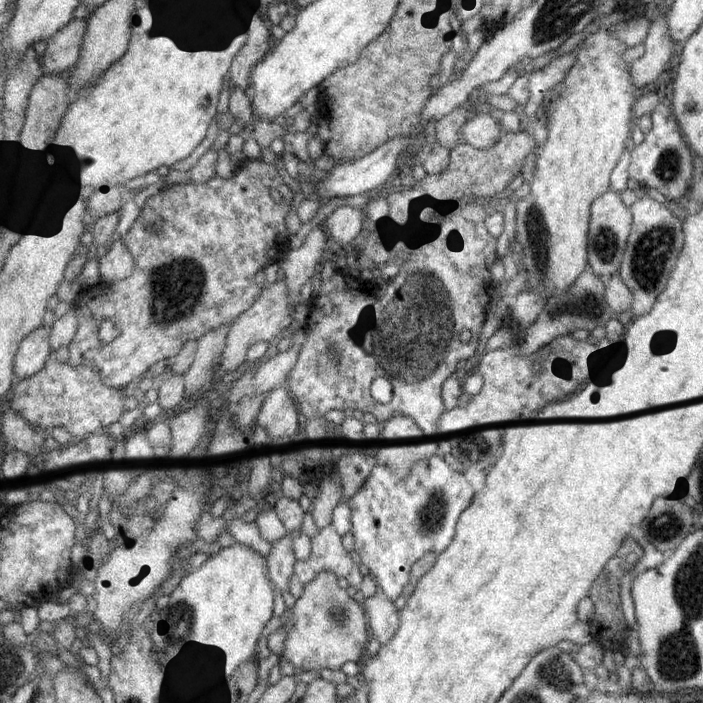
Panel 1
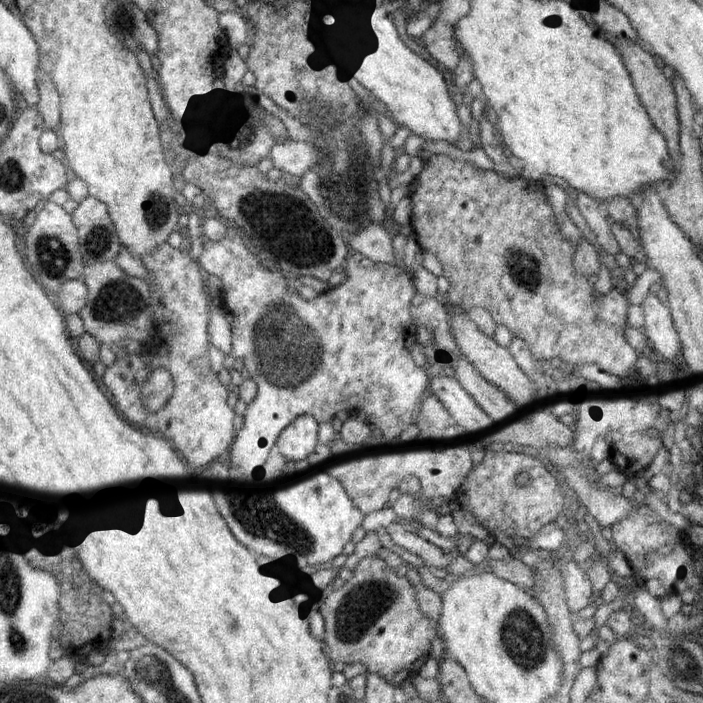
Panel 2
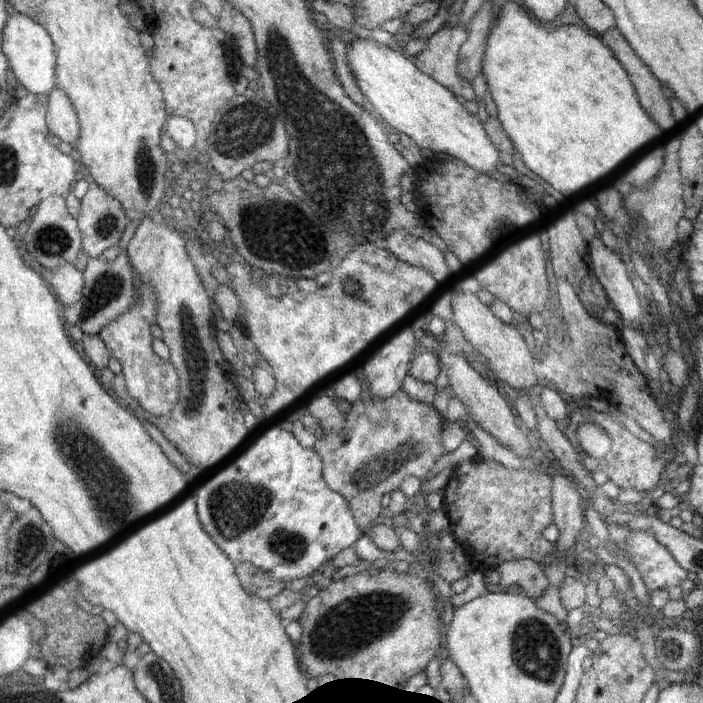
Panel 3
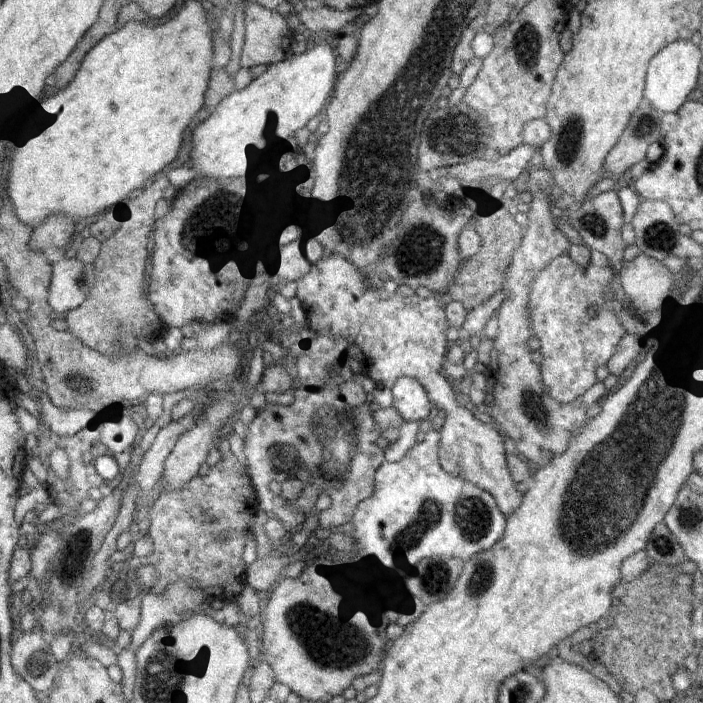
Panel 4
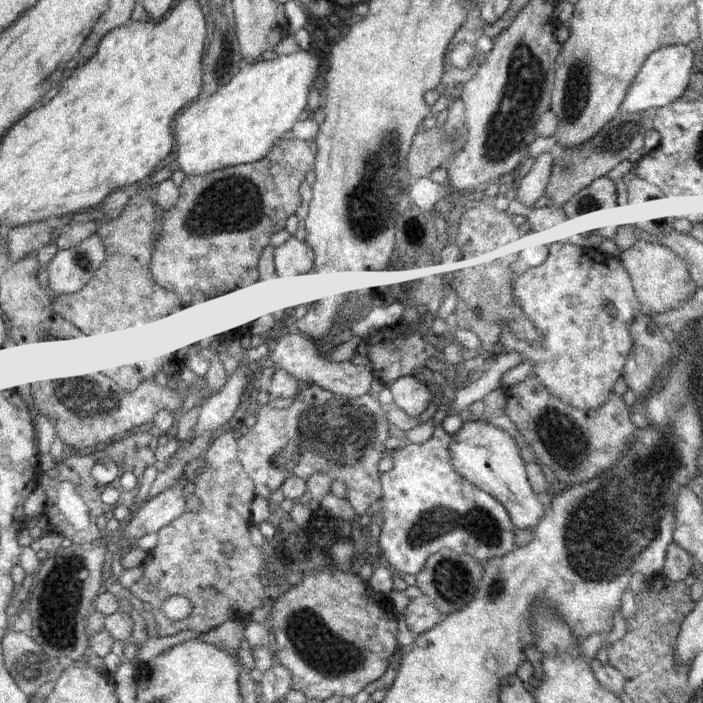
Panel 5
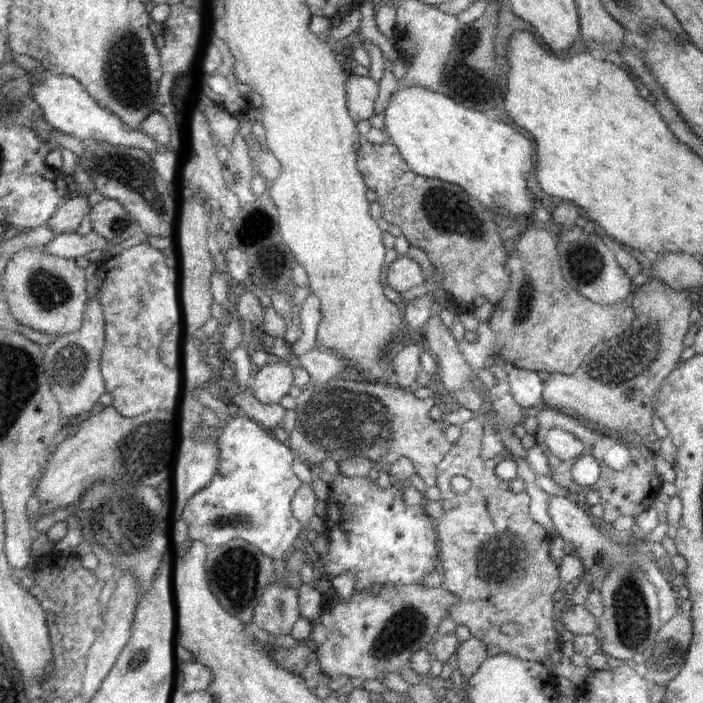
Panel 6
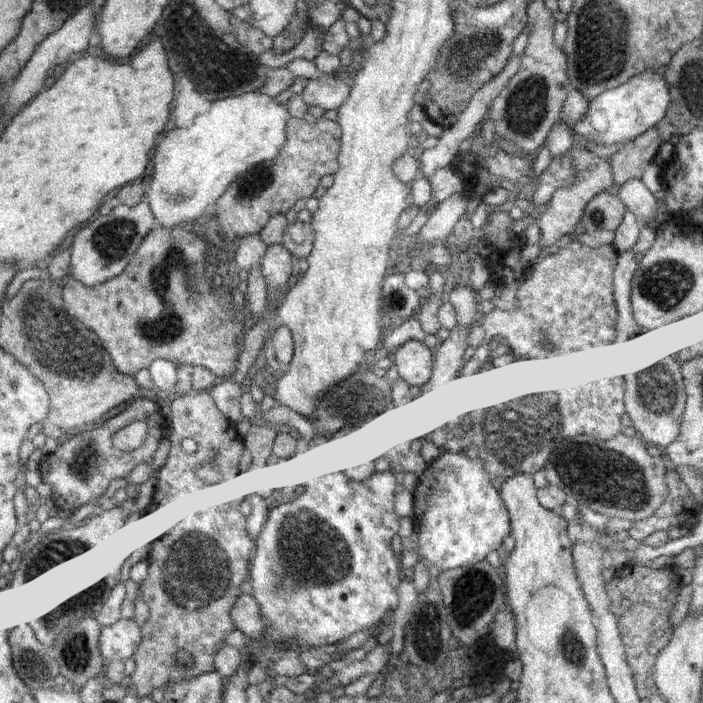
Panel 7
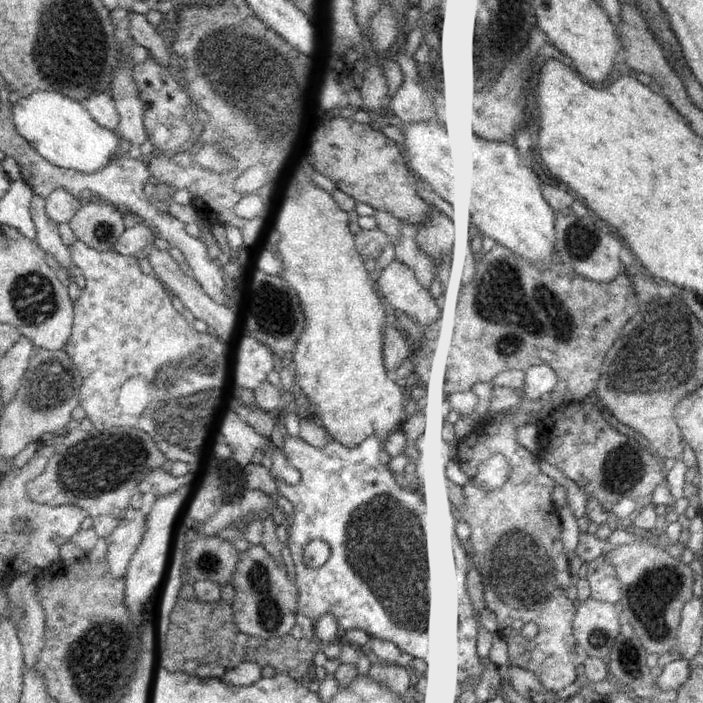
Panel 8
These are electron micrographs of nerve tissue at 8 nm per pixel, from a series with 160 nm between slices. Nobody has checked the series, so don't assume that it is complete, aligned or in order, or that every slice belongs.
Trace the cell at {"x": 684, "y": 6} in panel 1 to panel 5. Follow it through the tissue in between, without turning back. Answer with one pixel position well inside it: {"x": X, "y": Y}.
{"x": 664, "y": 78}

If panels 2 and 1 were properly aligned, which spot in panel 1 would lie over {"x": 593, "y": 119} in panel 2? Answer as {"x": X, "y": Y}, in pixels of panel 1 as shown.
{"x": 110, "y": 129}

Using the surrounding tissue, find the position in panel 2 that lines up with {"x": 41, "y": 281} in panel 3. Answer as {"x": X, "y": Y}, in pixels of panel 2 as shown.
{"x": 36, "y": 293}

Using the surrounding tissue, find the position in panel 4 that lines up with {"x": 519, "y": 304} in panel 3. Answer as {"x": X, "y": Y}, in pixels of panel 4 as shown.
{"x": 172, "y": 325}

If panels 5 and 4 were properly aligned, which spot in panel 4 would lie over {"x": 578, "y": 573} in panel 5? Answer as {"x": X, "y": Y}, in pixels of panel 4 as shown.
{"x": 566, "y": 558}

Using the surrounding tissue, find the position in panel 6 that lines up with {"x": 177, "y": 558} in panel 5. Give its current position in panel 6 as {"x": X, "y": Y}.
{"x": 521, "y": 546}

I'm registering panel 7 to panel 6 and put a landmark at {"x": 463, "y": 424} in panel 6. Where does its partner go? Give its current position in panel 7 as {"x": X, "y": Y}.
{"x": 227, "y": 415}

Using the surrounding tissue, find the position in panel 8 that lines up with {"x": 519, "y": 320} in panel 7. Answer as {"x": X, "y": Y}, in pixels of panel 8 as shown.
{"x": 186, "y": 335}

